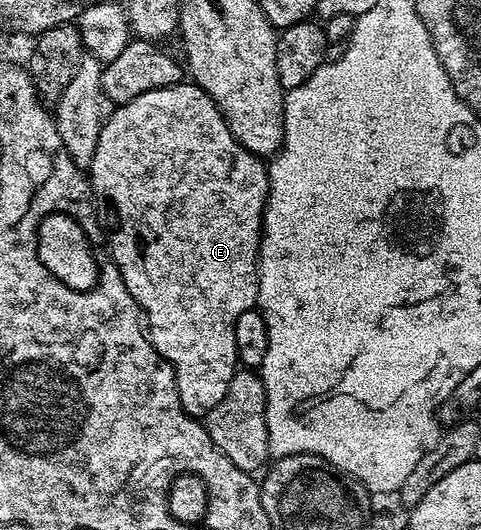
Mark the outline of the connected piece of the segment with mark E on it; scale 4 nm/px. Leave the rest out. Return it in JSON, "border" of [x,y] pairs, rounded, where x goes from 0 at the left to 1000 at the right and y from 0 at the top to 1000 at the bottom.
{"border":[[[378,155],[353,166],[314,170],[306,177],[289,177],[272,192],[237,202],[206,253],[198,294],[181,319],[181,330],[204,372],[235,383],[243,398],[243,432],[222,447],[227,477],[235,481],[239,502],[281,570],[293,579],[306,606],[306,632],[320,660],[360,691],[368,715],[368,734],[376,753],[376,768],[403,789],[432,785],[437,774],[464,758],[464,743],[472,743],[472,728],[486,702],[495,700],[493,662],[489,660],[489,608],[497,592],[522,585],[534,574],[534,487],[543,466],[543,434],[551,406],[551,377],[559,370],[559,328],[555,309],[541,294],[526,294],[491,264],[447,200],[447,192],[420,166],[399,155]]]}

